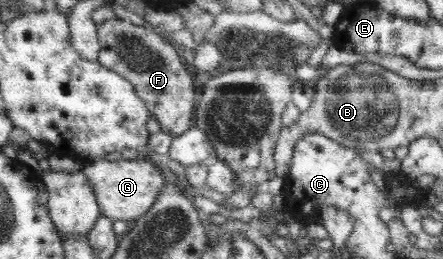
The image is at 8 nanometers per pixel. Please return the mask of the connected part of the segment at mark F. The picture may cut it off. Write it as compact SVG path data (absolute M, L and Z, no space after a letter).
M117 17L99 24L97 36L101 46L98 62L125 77L134 86L149 113L161 126L165 126L174 137L194 127L195 99L199 89L193 83L194 77L185 69L181 50L176 44L148 27L138 27Z

